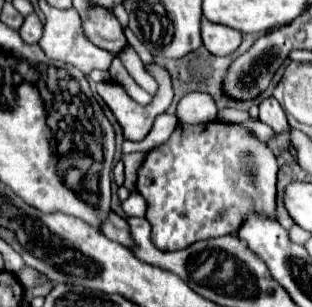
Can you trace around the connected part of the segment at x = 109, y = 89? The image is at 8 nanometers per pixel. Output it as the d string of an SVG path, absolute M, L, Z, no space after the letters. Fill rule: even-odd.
M152 62L152 64L146 64L144 70L158 82L158 90L156 90L156 94L154 94L152 102L146 104L146 106L134 102L134 100L130 98L130 94L126 92L126 88L124 88L120 82L116 82L116 80L104 80L104 82L98 82L98 84L96 84L96 92L98 92L98 94L104 98L104 102L110 106L110 110L114 112L116 120L120 122L120 126L122 126L122 130L124 130L124 138L128 138L128 140L142 140L142 138L150 132L154 118L156 118L158 114L166 112L168 106L172 104L172 98L174 98L172 76L170 76L170 72L168 72L164 66Z

